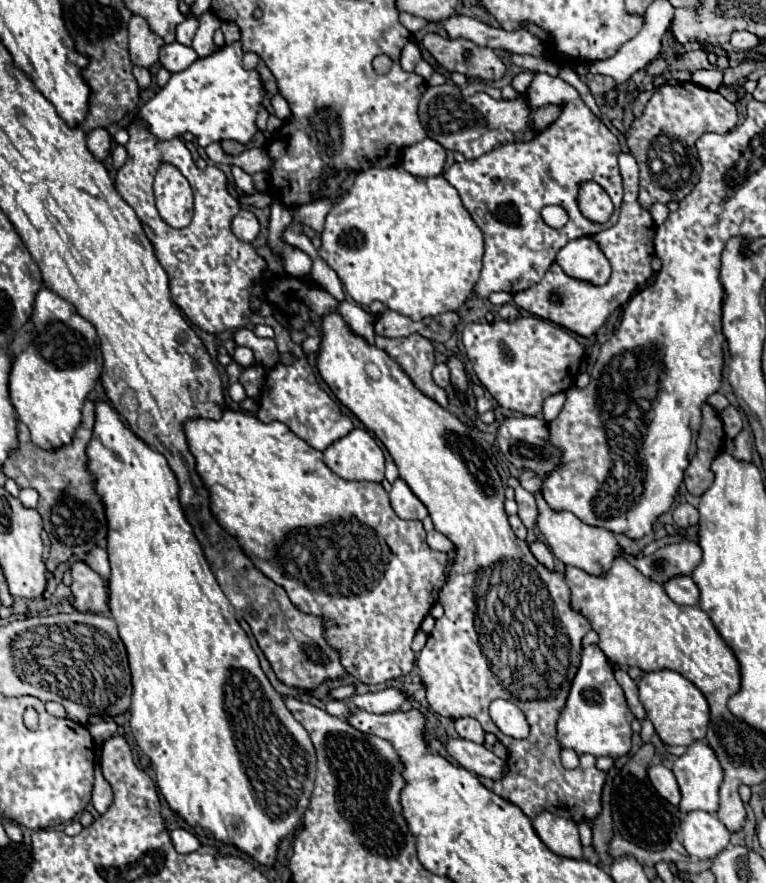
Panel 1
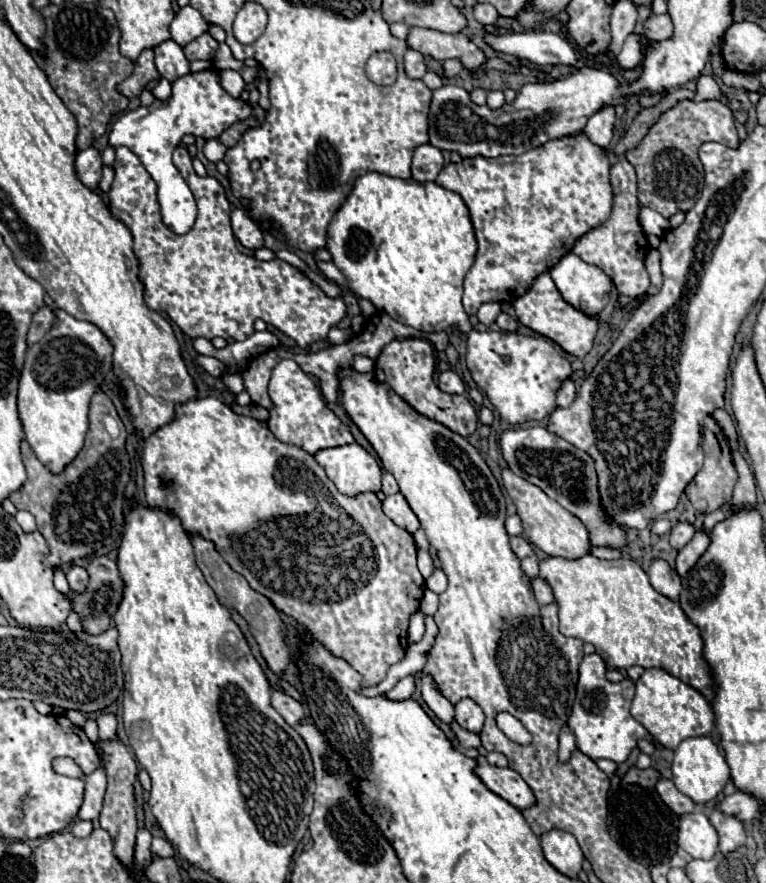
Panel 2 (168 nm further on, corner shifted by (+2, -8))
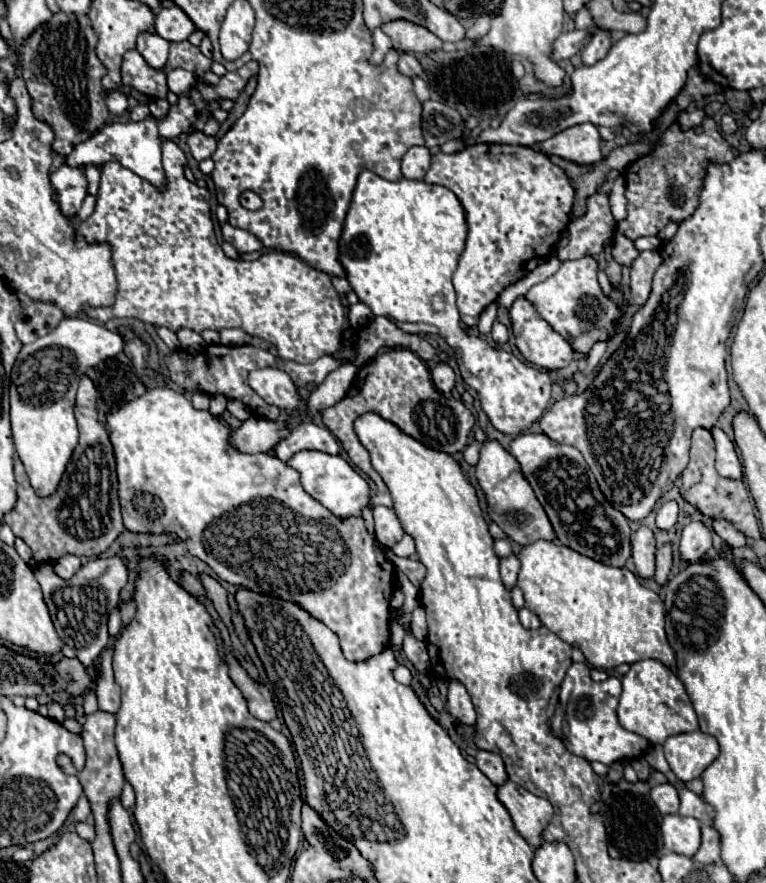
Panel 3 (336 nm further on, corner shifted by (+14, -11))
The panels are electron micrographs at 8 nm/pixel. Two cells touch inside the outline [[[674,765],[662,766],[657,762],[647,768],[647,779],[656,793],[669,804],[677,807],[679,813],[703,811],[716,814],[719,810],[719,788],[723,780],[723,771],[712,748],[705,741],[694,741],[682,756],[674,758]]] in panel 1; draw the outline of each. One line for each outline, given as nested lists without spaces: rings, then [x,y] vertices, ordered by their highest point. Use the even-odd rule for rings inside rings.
[[[694,741],[687,747],[682,756],[674,758],[674,765],[670,769],[676,777],[681,793],[680,803],[677,805],[679,813],[703,811],[708,814],[716,814],[719,810],[719,788],[723,780],[723,771],[712,748],[705,741]]]
[[[657,762],[651,764],[647,768],[647,779],[651,782],[652,787],[655,788],[656,793],[660,795],[661,798],[665,799],[669,804],[677,807],[681,800],[681,793],[679,786],[677,784],[676,777],[670,766],[662,766]]]

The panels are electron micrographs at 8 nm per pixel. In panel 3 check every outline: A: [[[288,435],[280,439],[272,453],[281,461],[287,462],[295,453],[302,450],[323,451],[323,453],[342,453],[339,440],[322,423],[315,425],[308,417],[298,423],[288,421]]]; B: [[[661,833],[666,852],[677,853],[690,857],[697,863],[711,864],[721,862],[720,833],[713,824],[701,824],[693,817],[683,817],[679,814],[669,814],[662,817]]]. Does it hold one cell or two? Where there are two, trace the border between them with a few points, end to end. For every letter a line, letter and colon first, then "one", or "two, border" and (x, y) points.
A: one
B: two, border (701, 824), (700, 844), (691, 858)

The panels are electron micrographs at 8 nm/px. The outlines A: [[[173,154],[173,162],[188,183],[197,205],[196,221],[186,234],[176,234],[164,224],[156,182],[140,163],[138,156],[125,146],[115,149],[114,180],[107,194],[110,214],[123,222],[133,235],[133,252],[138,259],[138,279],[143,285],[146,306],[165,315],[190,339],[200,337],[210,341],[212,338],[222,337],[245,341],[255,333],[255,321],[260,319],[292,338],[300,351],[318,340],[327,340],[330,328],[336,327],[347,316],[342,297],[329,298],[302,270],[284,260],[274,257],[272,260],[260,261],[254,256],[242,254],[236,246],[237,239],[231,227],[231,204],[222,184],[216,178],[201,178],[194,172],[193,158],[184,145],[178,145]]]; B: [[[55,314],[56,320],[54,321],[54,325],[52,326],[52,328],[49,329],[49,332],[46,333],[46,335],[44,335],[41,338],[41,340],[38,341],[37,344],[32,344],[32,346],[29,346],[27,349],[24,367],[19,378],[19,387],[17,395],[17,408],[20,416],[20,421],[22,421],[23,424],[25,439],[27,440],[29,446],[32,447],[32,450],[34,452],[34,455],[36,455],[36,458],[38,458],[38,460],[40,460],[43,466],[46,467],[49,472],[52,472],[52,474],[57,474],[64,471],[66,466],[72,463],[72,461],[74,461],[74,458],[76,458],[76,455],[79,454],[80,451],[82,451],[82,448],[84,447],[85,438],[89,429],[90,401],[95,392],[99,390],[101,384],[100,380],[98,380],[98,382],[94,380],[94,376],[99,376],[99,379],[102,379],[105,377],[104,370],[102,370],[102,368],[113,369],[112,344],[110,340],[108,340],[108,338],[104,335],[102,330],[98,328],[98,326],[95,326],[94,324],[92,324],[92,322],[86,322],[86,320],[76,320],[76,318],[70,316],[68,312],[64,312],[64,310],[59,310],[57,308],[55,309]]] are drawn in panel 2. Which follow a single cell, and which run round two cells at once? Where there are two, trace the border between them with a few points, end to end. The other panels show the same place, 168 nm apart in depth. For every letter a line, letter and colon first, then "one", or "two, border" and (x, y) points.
A: one
B: one

